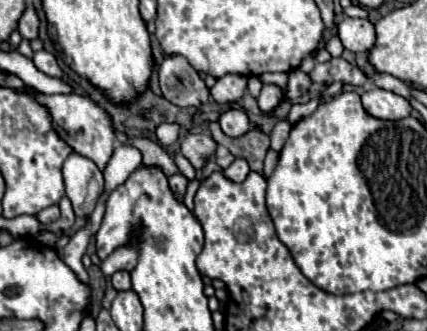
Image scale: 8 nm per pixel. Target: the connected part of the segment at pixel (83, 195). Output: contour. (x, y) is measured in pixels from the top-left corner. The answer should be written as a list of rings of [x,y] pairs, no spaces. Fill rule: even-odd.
[[[71,154],[65,164],[63,164],[63,180],[65,180],[65,190],[67,198],[73,204],[73,210],[79,218],[87,218],[97,202],[89,202],[89,184],[95,182],[99,190],[103,190],[103,174],[97,168],[97,164],[81,154]]]

